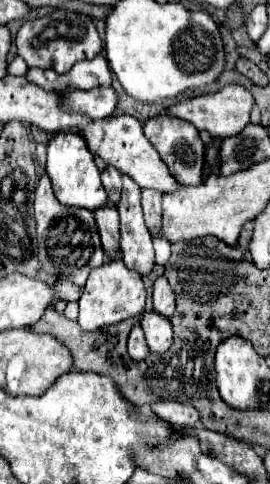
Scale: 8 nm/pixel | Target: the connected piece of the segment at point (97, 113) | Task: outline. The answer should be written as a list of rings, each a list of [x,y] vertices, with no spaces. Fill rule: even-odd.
[[[112,86],[92,88],[88,92],[62,92],[64,108],[84,112],[90,118],[108,118],[118,106],[118,94]]]

